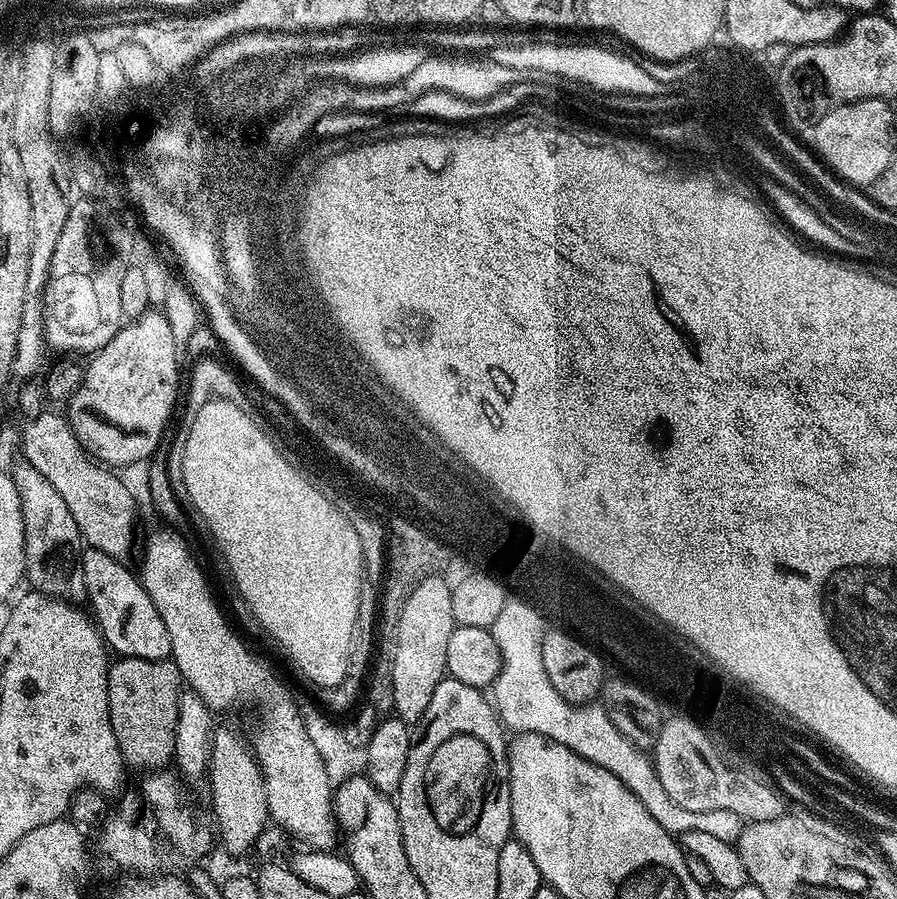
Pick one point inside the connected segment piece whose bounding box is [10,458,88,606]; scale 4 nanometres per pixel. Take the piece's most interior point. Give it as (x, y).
(51, 537)

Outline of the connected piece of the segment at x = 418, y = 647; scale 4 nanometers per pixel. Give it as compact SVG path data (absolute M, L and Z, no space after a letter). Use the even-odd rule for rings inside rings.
M439 580L421 585L405 608L403 624L400 624L399 656L396 656L394 712L405 722L425 719L430 698L440 680L446 676L446 642L457 627L454 610L450 610L452 594Z

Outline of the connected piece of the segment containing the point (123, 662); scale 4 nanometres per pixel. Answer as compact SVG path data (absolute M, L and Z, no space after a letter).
M120 656L111 661L108 670L110 726L114 726L114 738L118 738L118 746L129 769L164 770L167 764L169 767L173 763L181 691L182 677L171 658L151 660Z

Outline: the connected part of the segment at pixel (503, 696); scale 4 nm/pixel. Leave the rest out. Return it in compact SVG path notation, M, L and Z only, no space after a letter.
M509 599L508 604L502 606L502 614L498 614L498 622L492 624L490 631L494 642L500 648L502 659L500 672L494 681L494 689L496 688L494 707L505 729L514 728L514 732L518 734L536 732L540 736L549 736L554 742L566 746L571 752L576 752L582 758L610 770L610 774L614 774L614 778L621 780L638 798L638 802L642 802L642 806L646 806L646 810L650 810L650 818L654 818L654 822L658 822L658 826L662 826L670 833L702 831L729 842L734 842L740 836L741 818L731 810L686 810L686 806L678 806L678 802L674 802L674 798L670 798L670 794L666 794L666 789L662 787L662 782L656 773L655 763L649 757L647 760L644 757L647 755L641 749L635 748L625 736L618 734L618 726L614 726L614 722L610 722L603 707L592 702L571 704L566 702L566 698L562 698L562 694L558 694L558 690L554 690L554 686L550 686L550 678L546 678L546 670L542 666L542 638L546 625L544 625L538 609L531 608L524 600Z

